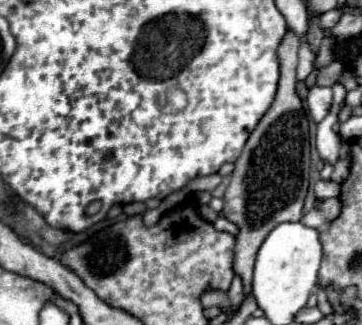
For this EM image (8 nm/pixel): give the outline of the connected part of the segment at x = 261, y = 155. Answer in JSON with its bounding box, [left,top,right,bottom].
[223,30,309,294]

